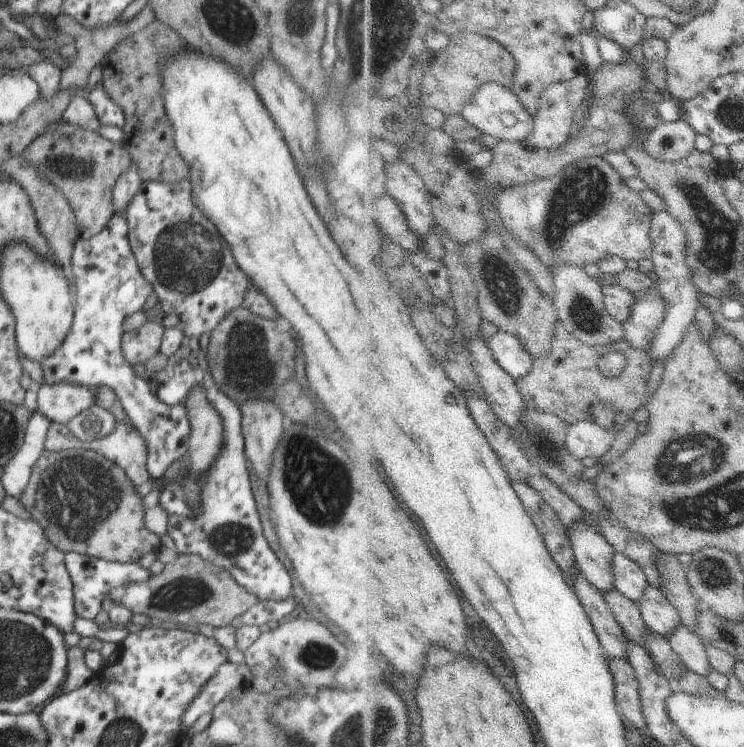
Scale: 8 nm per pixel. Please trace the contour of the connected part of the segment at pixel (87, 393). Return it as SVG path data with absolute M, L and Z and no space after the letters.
M43 383L37 394L37 411L49 418L52 423L63 425L97 404L96 391L93 388L76 383Z

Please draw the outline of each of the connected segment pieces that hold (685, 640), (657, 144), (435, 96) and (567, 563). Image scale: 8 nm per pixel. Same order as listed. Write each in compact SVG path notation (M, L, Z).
M680 624L680 628L667 638L672 648L680 654L691 670L708 677L713 668L707 647L708 642L686 624Z
M684 119L664 121L648 138L646 150L654 158L678 162L694 152L698 135L698 130Z
M457 31L451 40L451 45L440 52L432 68L423 76L420 88L423 106L437 108L449 117L463 114L465 106L486 82L498 81L508 88L514 88L518 59L504 44L493 37L472 31Z
M513 479L511 481L517 487L518 494L521 495L529 513L533 515L538 528L545 535L550 552L561 564L571 582L571 579L578 574L579 568L574 544L572 544L572 538L568 534L567 526L562 522L556 509L539 490L536 490L529 482Z

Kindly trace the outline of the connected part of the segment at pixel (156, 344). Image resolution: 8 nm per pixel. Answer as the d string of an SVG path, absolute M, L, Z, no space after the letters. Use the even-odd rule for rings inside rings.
M147 322L136 330L125 332L122 341L122 354L132 365L144 364L160 351L165 328L158 322Z

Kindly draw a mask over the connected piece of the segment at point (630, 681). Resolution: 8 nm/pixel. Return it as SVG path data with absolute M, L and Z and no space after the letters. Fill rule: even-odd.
M626 658L612 659L610 668L616 681L616 698L625 711L626 719L636 724L640 730L648 730L641 697L641 682L636 668Z

